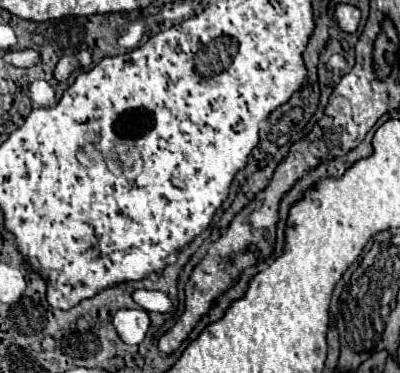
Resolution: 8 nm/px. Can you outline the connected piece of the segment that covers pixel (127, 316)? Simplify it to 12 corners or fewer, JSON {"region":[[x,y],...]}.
{"region":[[120,309],[114,317],[120,339],[140,345],[150,317],[144,309]]}

